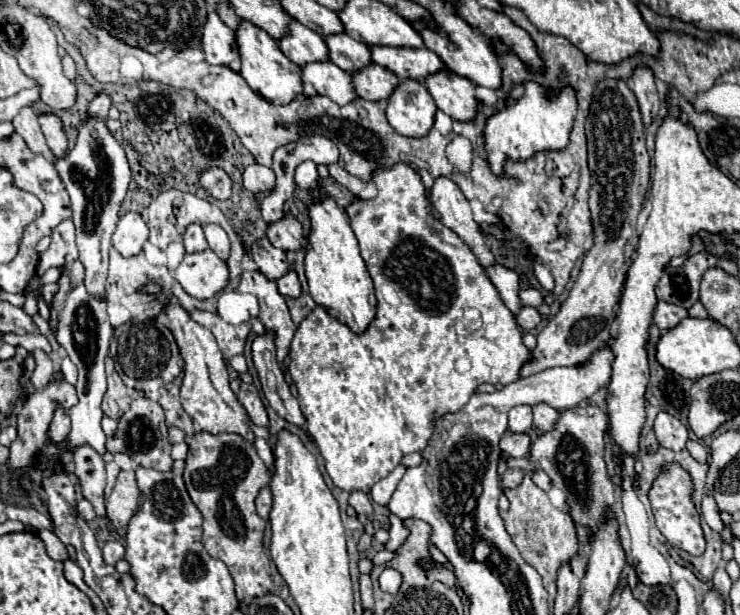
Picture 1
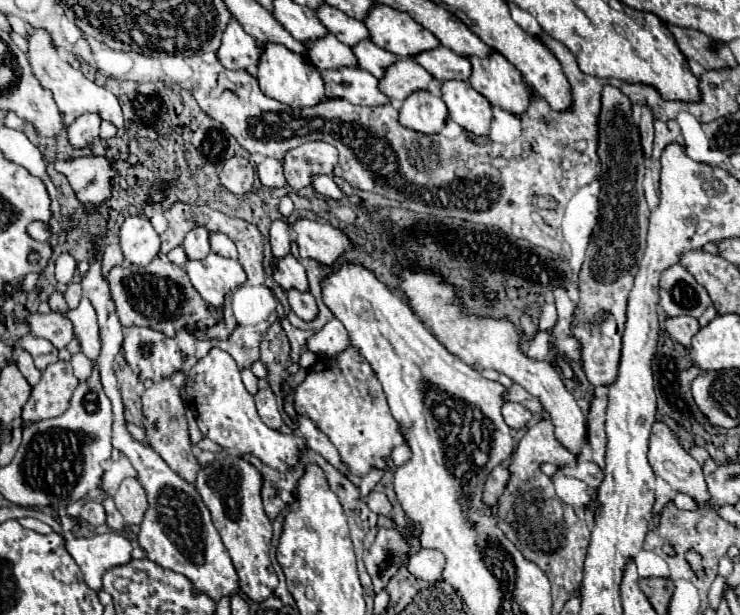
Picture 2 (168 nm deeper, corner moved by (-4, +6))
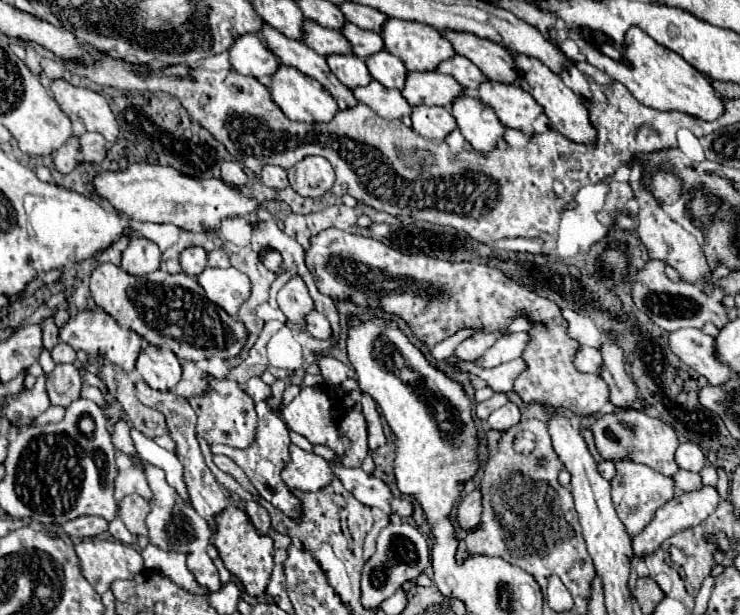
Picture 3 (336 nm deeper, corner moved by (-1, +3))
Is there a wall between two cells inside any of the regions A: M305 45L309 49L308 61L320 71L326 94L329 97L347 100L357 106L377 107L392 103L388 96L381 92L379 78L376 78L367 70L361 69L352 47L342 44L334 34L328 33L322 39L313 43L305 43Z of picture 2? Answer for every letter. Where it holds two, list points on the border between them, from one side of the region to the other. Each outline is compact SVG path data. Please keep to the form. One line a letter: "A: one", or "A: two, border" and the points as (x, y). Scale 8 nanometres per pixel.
A: two, border (359, 67), (344, 66), (335, 69), (322, 69), (320, 71)

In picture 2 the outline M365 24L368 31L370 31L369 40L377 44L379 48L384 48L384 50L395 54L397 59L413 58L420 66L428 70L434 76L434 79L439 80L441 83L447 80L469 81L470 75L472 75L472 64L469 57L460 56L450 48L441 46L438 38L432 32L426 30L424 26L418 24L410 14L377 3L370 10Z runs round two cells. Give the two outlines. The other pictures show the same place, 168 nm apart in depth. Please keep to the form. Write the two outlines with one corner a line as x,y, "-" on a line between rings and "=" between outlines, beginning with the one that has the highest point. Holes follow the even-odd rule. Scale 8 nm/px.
377,3
370,10
365,24
368,31
370,31
369,40
377,44
379,48
384,48
384,50
395,54
397,59
410,59
417,56
417,54
433,50
440,45
438,38
432,32
426,30
424,26
418,24
410,14
380,3
=
439,45
433,50
417,54
413,60
428,70
434,79
441,83
447,80
466,82
472,75
472,64
469,57
460,56
446,46

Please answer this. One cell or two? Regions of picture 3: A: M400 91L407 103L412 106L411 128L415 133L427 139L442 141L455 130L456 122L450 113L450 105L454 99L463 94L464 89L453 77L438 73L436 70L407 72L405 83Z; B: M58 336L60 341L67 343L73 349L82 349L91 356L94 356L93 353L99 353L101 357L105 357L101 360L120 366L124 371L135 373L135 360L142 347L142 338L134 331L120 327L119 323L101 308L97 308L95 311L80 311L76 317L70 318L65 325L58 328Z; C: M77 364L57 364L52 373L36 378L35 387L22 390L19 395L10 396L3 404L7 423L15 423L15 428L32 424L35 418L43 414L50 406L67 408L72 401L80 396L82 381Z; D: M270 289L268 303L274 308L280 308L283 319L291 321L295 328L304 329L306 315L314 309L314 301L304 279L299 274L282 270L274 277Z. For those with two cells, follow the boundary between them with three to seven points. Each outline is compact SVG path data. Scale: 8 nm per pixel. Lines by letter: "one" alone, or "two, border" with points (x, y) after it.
A: two, border (412, 106), (426, 104), (442, 105), (449, 108)
B: one
C: two, border (46, 376), (44, 387), (50, 405)
D: two, border (293, 274), (276, 293), (275, 301), (278, 307)

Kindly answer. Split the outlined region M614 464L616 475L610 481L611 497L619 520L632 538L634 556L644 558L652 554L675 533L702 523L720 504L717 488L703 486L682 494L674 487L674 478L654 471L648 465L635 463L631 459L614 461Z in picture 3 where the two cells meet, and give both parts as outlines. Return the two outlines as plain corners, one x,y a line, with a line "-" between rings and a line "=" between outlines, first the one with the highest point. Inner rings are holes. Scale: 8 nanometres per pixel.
631,459
614,461
616,475
611,484
611,497
617,516
630,538
635,537
643,528
647,527
658,511
667,501
677,494
674,478
666,477
642,463
635,463
=
703,486
701,489
688,491
683,494
677,492
671,500
667,501
663,507
656,511
651,523
643,528
643,531
639,532
635,537
632,537
634,556
644,558
652,554
663,541
671,538
675,533
702,523
711,513
714,513
719,504
720,496
719,493
717,493
717,488
714,487

